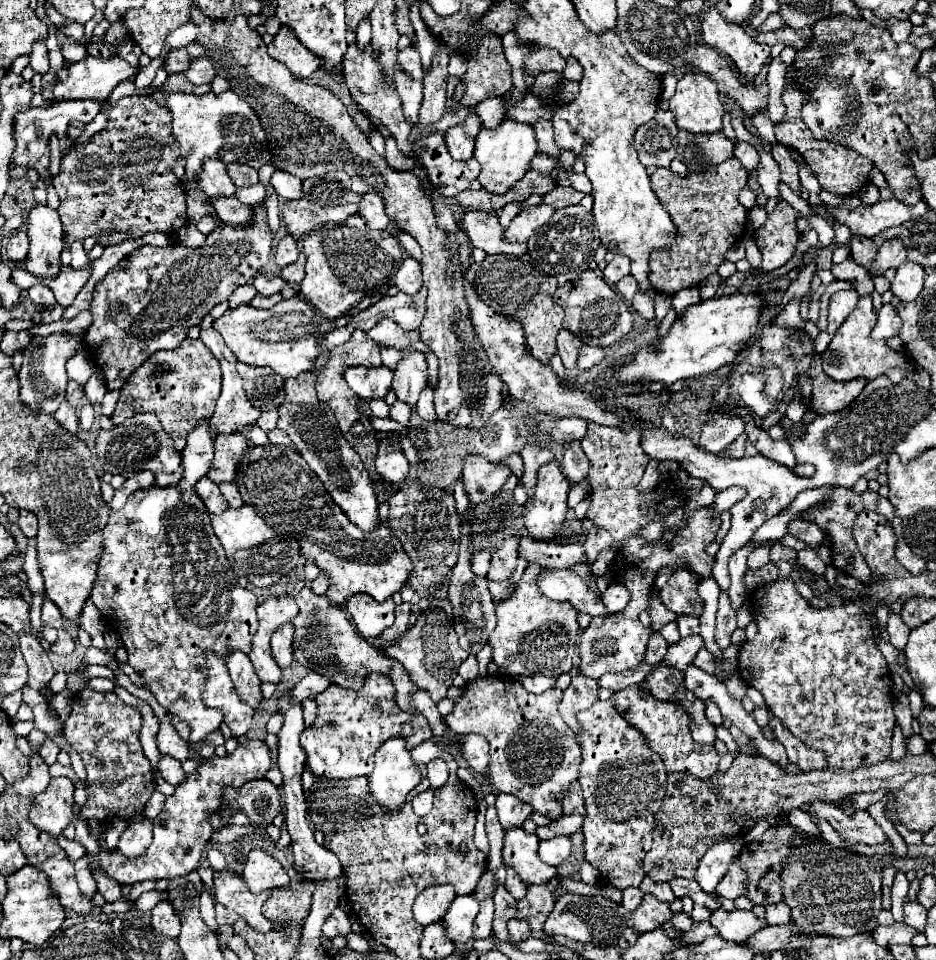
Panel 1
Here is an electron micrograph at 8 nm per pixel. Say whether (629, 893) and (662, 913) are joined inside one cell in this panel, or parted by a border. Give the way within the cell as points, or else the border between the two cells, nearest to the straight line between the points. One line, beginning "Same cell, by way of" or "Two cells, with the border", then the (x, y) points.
Two cells, with the border (629, 912), (633, 912), (633, 909), (635, 909), (635, 907), (638, 907), (641, 904), (642, 896), (645, 893)

